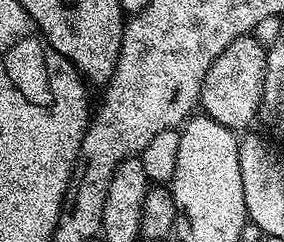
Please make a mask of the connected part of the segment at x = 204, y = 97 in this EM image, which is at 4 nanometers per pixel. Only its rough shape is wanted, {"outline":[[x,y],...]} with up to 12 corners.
{"outline":[[253,35],[217,55],[199,105],[221,127],[260,116],[267,49]]}

